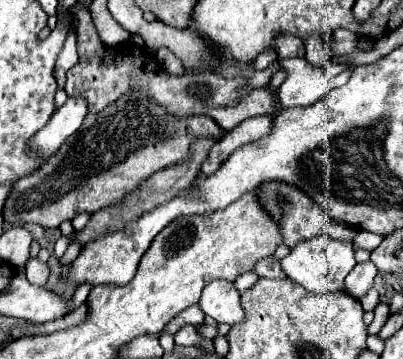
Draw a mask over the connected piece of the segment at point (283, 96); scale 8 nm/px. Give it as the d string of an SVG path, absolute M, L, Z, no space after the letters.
M286 58L280 62L286 72L290 72L290 84L281 85L278 96L284 108L310 106L322 100L330 88L334 88L334 78L324 74L324 68L308 64L304 58Z

